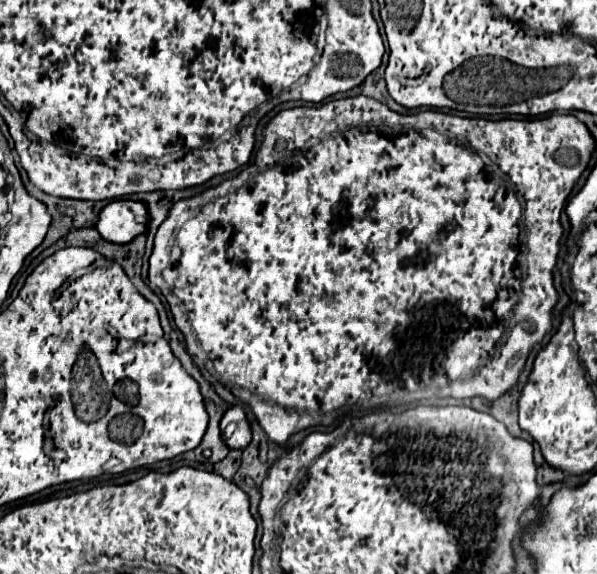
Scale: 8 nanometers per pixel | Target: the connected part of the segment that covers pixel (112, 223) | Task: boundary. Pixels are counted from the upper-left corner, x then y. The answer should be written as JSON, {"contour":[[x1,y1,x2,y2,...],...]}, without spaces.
{"contour":[[113,200,99,212,95,228,109,242,131,242,147,228,147,208,135,200]]}

